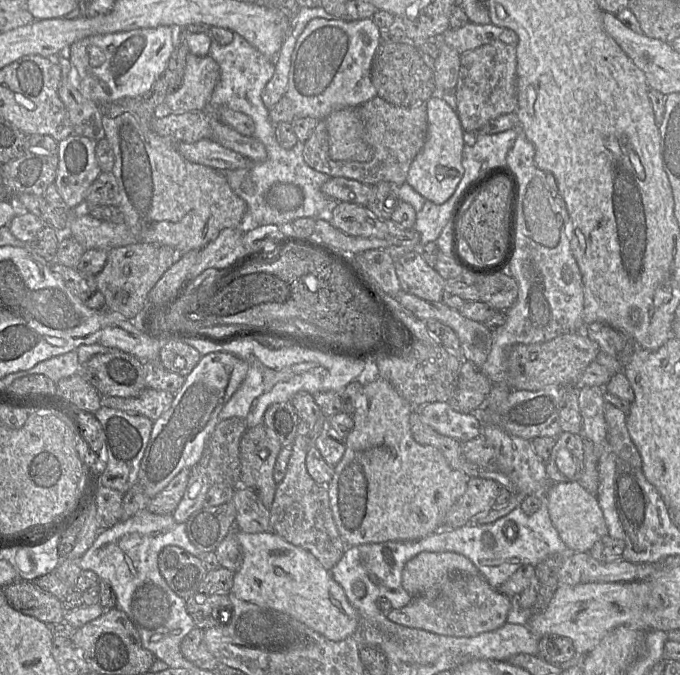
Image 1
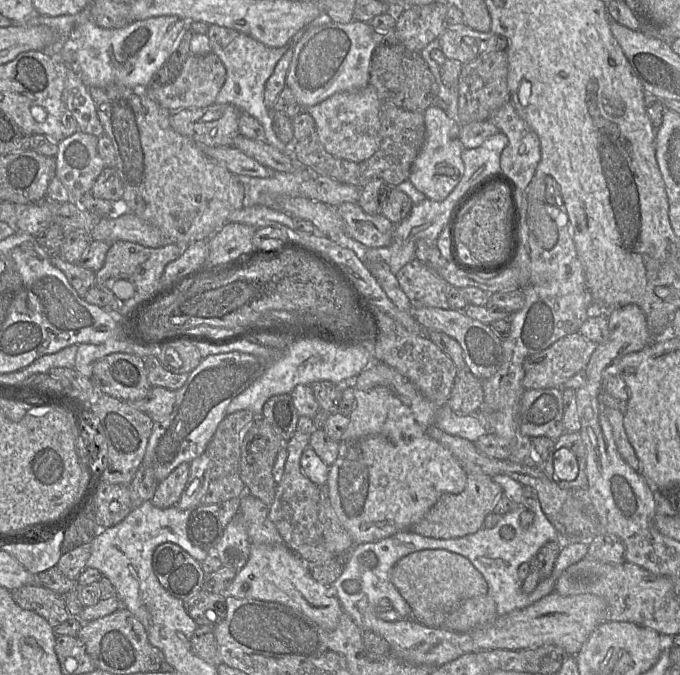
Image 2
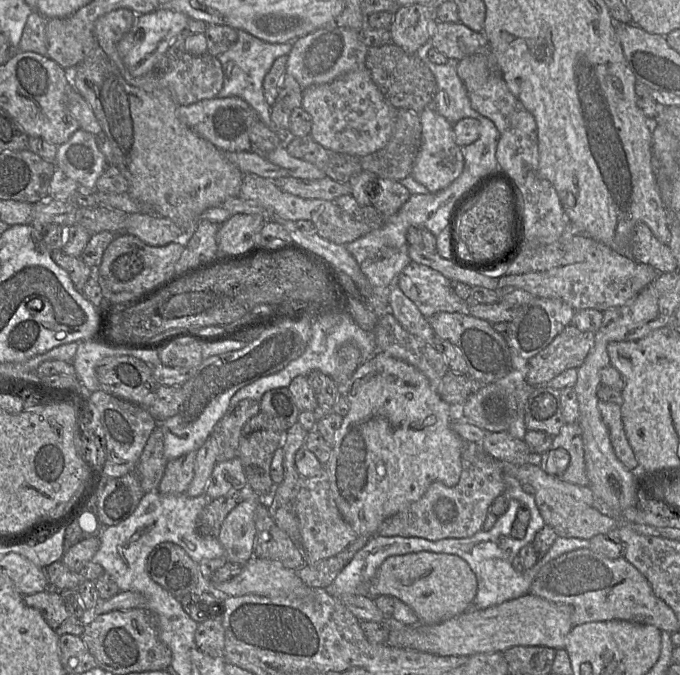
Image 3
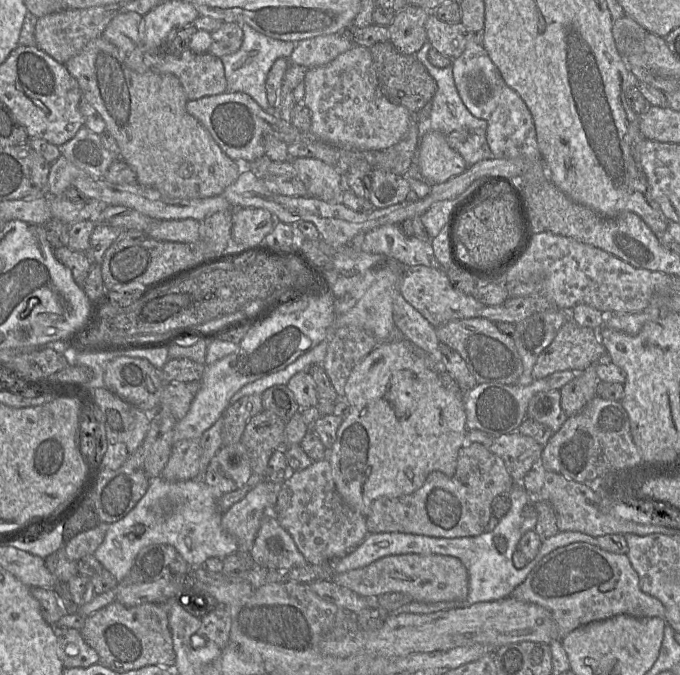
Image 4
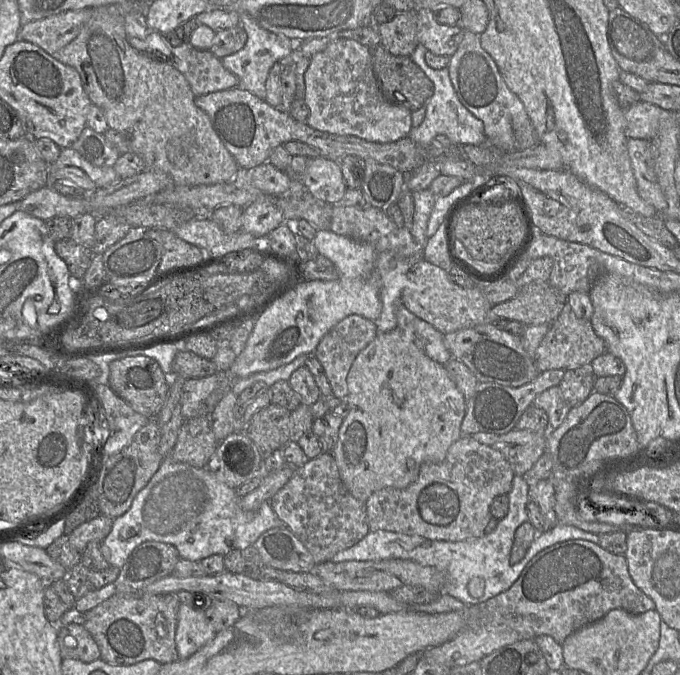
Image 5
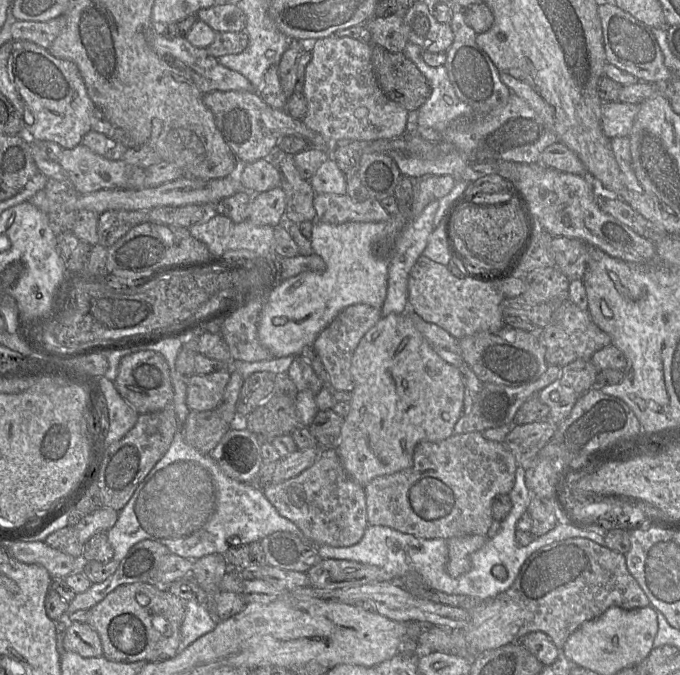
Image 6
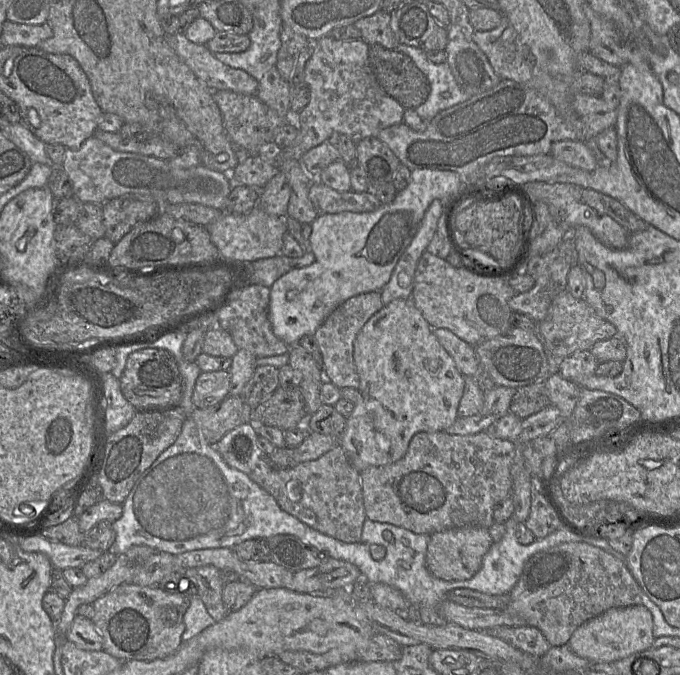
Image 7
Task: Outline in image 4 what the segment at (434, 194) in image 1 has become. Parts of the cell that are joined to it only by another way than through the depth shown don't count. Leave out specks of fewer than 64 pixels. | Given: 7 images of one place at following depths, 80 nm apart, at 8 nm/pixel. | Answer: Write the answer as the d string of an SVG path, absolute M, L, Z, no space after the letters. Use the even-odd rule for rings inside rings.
M440 131L425 133L419 142L418 167L425 181L439 184L460 175L467 169L461 154L448 142Z

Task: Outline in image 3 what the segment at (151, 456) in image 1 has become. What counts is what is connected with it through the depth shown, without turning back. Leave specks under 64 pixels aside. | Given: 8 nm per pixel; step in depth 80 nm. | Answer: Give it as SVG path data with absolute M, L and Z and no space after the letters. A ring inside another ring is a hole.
M284 320L262 329L261 334L240 350L204 359L182 387L182 403L176 415L158 422L164 437L164 455L168 461L197 451L227 412L233 395L261 377L284 369L299 358L308 346L314 320Z

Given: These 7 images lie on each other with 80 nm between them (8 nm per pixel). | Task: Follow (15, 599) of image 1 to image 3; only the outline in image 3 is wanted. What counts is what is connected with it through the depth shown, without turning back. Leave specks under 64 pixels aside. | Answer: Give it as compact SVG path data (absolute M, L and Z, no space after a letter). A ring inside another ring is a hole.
M49 586L42 592L22 595L22 599L25 605L38 610L47 625L54 630L70 616L59 591Z

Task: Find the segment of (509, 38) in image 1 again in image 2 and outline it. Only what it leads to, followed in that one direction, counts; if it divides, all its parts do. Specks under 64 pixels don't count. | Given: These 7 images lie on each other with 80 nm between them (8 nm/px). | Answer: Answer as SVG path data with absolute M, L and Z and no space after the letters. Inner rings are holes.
M446 26L437 38L439 49L446 59L456 60L462 65L491 51L506 51L506 38L492 32L478 32L468 26Z

